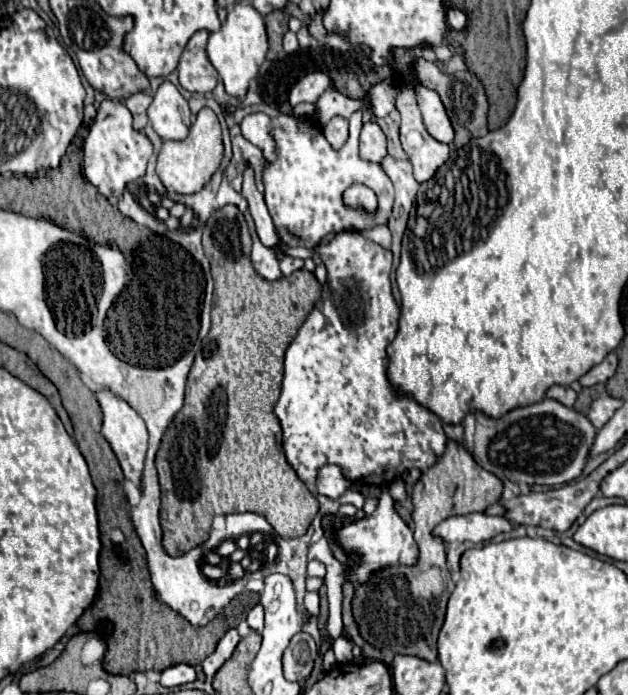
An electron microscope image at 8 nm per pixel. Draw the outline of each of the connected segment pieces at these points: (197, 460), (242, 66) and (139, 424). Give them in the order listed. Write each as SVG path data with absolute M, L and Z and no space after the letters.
M224 205L222 209L214 211L204 227L204 253L210 259L212 265L212 277L216 283L216 303L212 309L212 327L208 331L208 335L202 339L202 351L198 355L198 359L194 361L188 381L186 381L186 397L184 397L184 407L176 413L176 419L172 419L172 427L168 427L168 431L164 433L164 439L160 443L160 451L156 453L156 469L158 469L158 477L160 477L160 489L162 489L162 511L166 511L166 519L162 523L162 531L164 531L164 549L168 555L182 555L188 549L200 545L206 541L210 525L214 515L228 515L228 513L242 513L242 511L252 511L258 513L262 517L266 517L266 521L274 527L274 531L280 537L300 537L306 533L312 517L318 513L318 501L316 497L308 491L308 487L296 477L294 469L288 465L284 453L282 453L282 445L280 445L280 423L278 417L274 415L274 405L278 401L280 395L280 383L282 383L282 373L284 373L284 351L290 345L290 341L296 337L298 329L302 327L306 315L312 311L314 303L320 297L320 283L318 279L306 271L300 269L288 277L280 277L272 283L268 283L268 279L260 279L260 275L256 275L252 263L250 263L250 233L248 233L248 225L244 215L238 211L236 205Z
M236 3L234 9L228 13L220 31L210 33L208 39L208 57L210 63L216 67L218 75L224 81L226 93L232 97L244 99L250 81L258 75L258 69L268 51L268 37L264 17L250 5L250 3Z
M100 391L98 395L98 403L102 407L104 413L104 425L102 425L102 435L106 437L106 441L110 443L110 447L114 449L124 477L130 479L134 485L140 487L140 475L142 475L142 467L144 467L144 457L146 457L146 447L148 447L148 431L144 421L140 419L140 415L124 401L116 399L110 391Z

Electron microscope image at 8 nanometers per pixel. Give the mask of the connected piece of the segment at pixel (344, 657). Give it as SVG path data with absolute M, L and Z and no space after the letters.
M340 635L332 641L332 649L336 653L336 659L338 663L350 663L354 657L352 657L352 641L346 637L346 635Z

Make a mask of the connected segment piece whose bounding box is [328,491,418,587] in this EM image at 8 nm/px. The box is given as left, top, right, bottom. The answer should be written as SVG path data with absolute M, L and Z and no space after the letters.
M388 491L381 493L378 507L372 515L366 515L362 519L350 521L350 523L342 523L338 527L334 525L334 521L330 521L328 529L332 531L338 547L342 547L346 557L358 559L342 575L354 587L358 587L360 583L368 583L372 571L376 571L380 567L392 567L392 565L408 565L410 567L418 559L418 545L414 541L414 535L412 535L410 527L404 523L404 519L398 515L396 501L392 499L392 495Z

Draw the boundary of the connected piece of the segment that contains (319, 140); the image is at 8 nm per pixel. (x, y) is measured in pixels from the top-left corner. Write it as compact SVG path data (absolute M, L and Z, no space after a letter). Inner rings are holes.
M360 109L350 117L350 137L346 141L346 145L340 151L334 151L332 145L326 141L326 137L322 135L320 127L310 121L310 119L298 119L292 115L278 115L272 119L272 127L274 127L274 139L278 145L278 159L274 163L264 163L264 199L268 201L268 211L274 219L274 227L278 237L292 245L292 247L308 247L314 249L322 237L330 235L330 233L338 233L338 231L360 231L364 227L370 225L378 225L378 223L386 223L388 215L392 211L392 201L394 201L394 187L388 179L388 175L382 171L380 165L376 163L364 163L358 157L358 139L360 139L360 125L362 125L362 113L366 111ZM352 183L364 183L368 187L372 187L372 191L376 191L378 197L378 207L376 211L372 211L372 215L366 215L366 211L362 213L358 207L344 207L342 195L348 187L352 187Z

